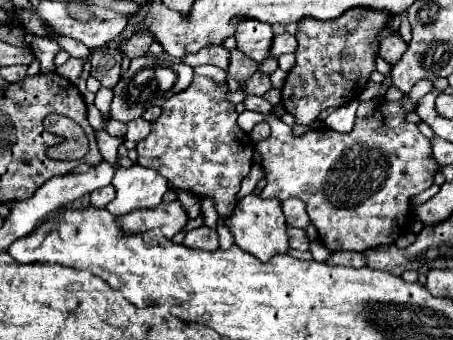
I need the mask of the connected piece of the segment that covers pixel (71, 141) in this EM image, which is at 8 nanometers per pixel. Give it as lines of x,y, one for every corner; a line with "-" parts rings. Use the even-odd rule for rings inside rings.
54,116
44,120
44,128
62,138
60,144
48,148
46,154
54,160
80,160
88,152
88,138
82,128
76,126
70,118

